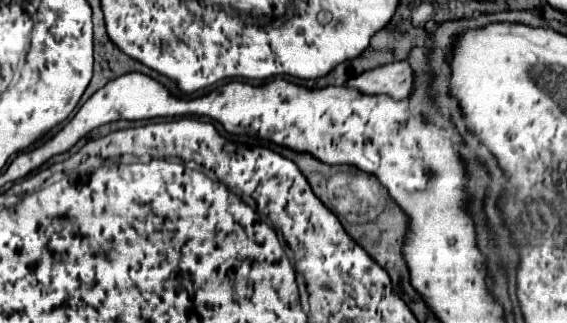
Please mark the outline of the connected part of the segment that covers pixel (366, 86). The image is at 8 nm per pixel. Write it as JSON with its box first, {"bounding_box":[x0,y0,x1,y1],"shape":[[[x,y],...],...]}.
{"bounding_box":[345,62,411,100],"shape":[[[407,62],[383,64],[353,76],[345,86],[365,94],[387,94],[393,100],[403,100],[411,92],[411,68]]]}

